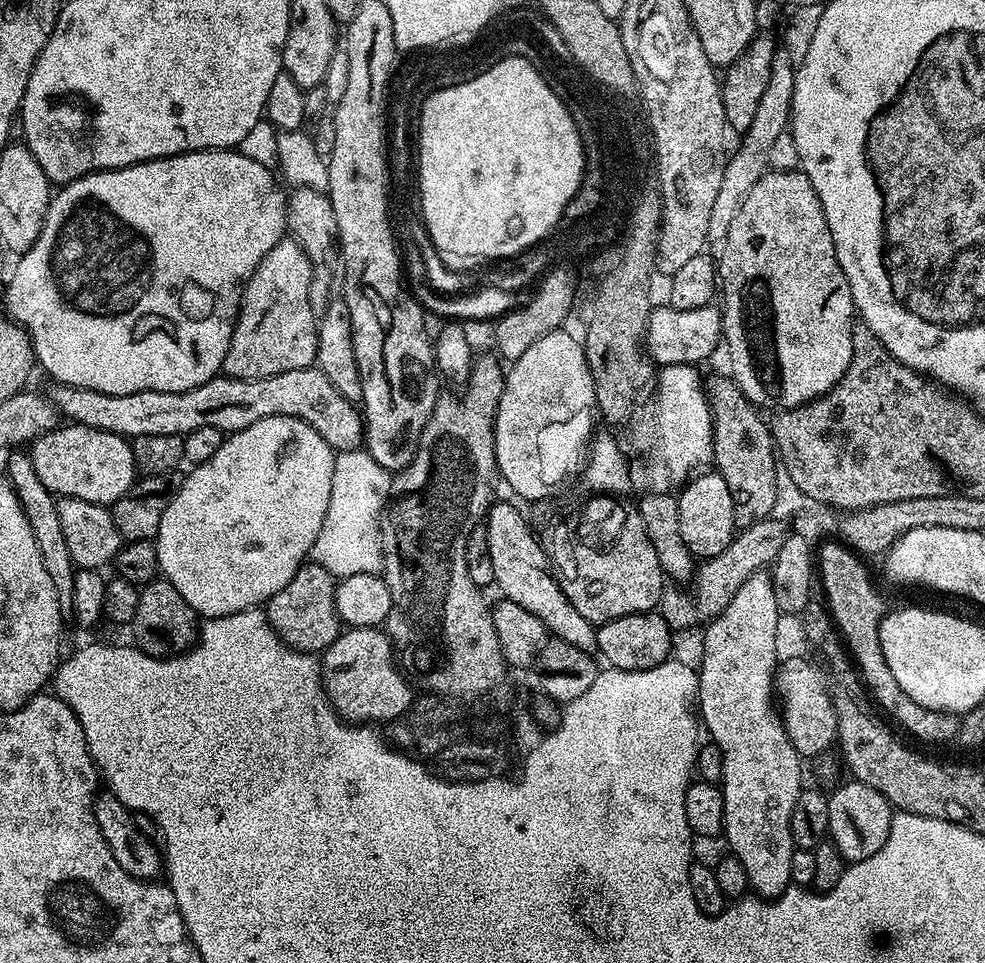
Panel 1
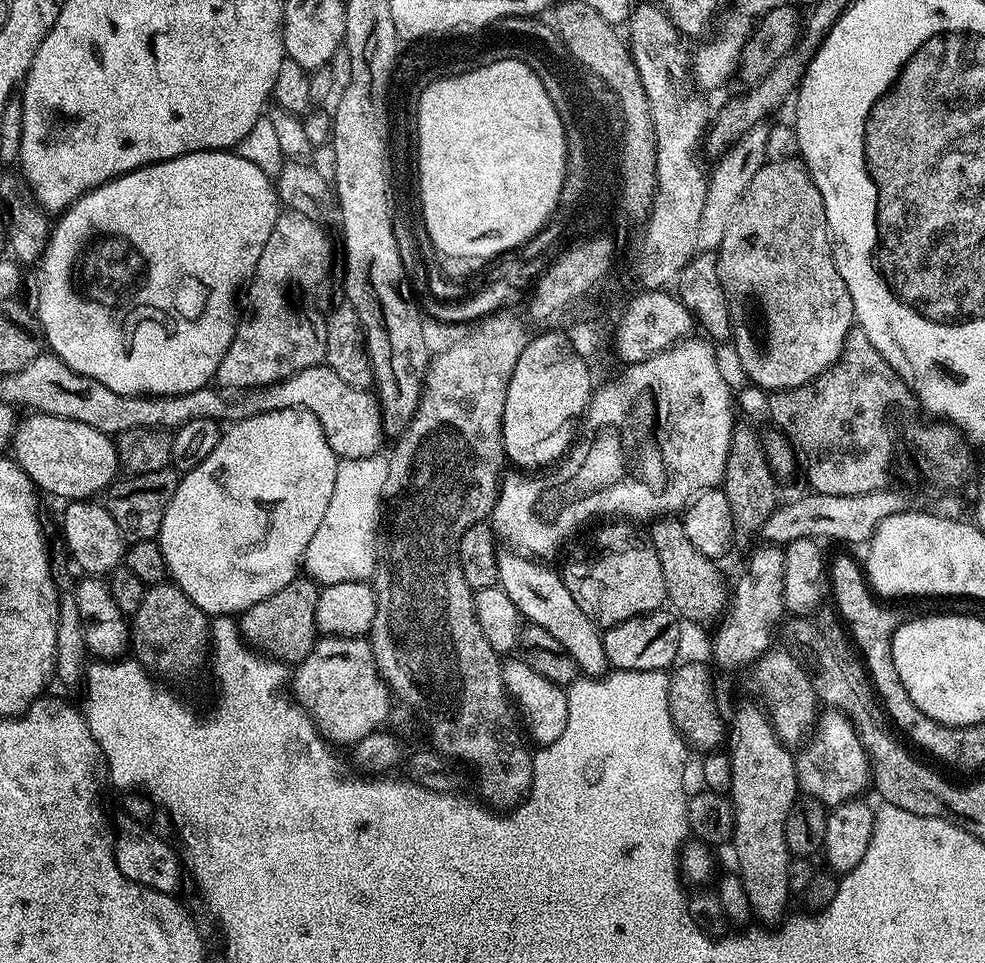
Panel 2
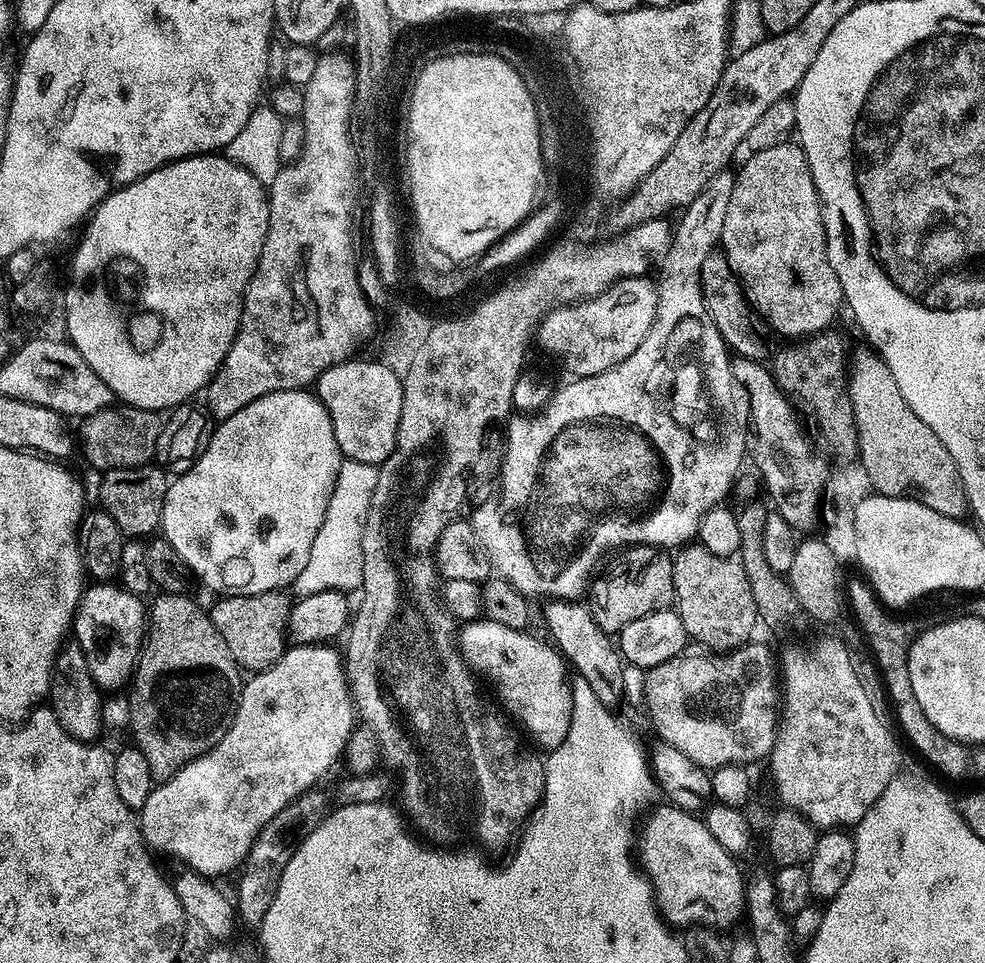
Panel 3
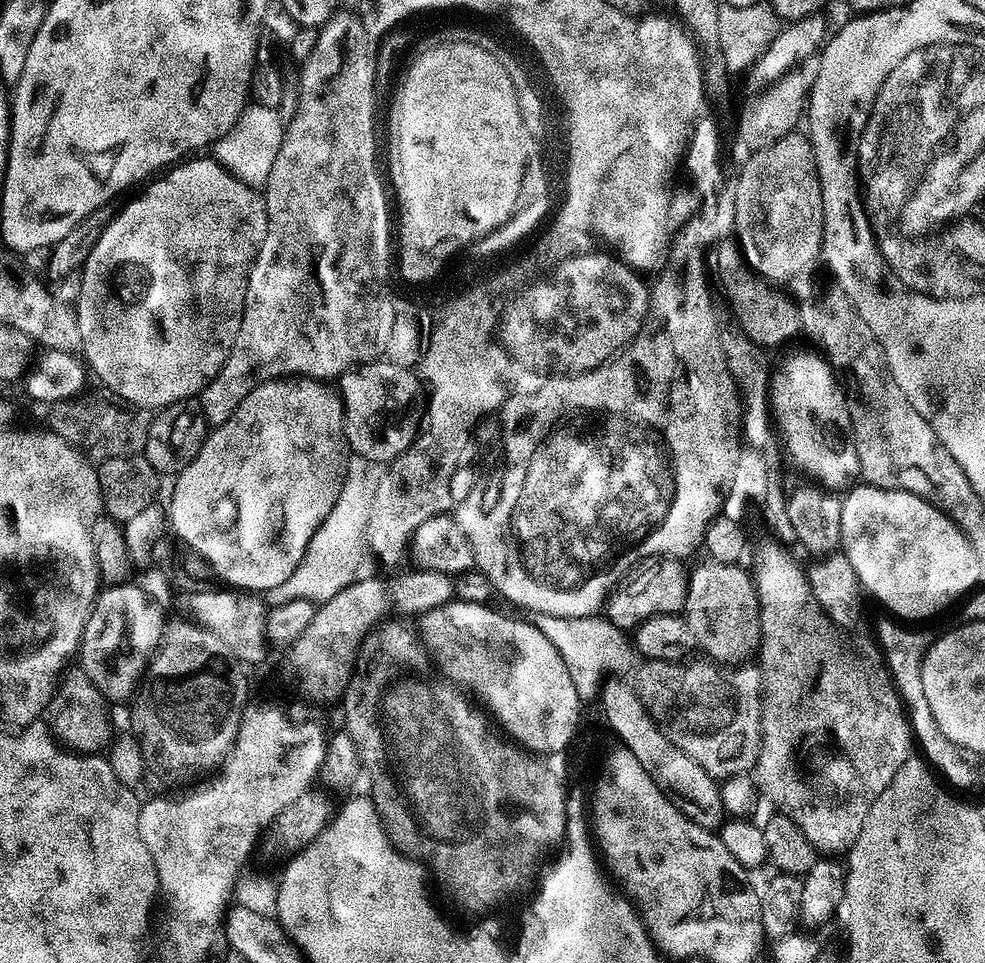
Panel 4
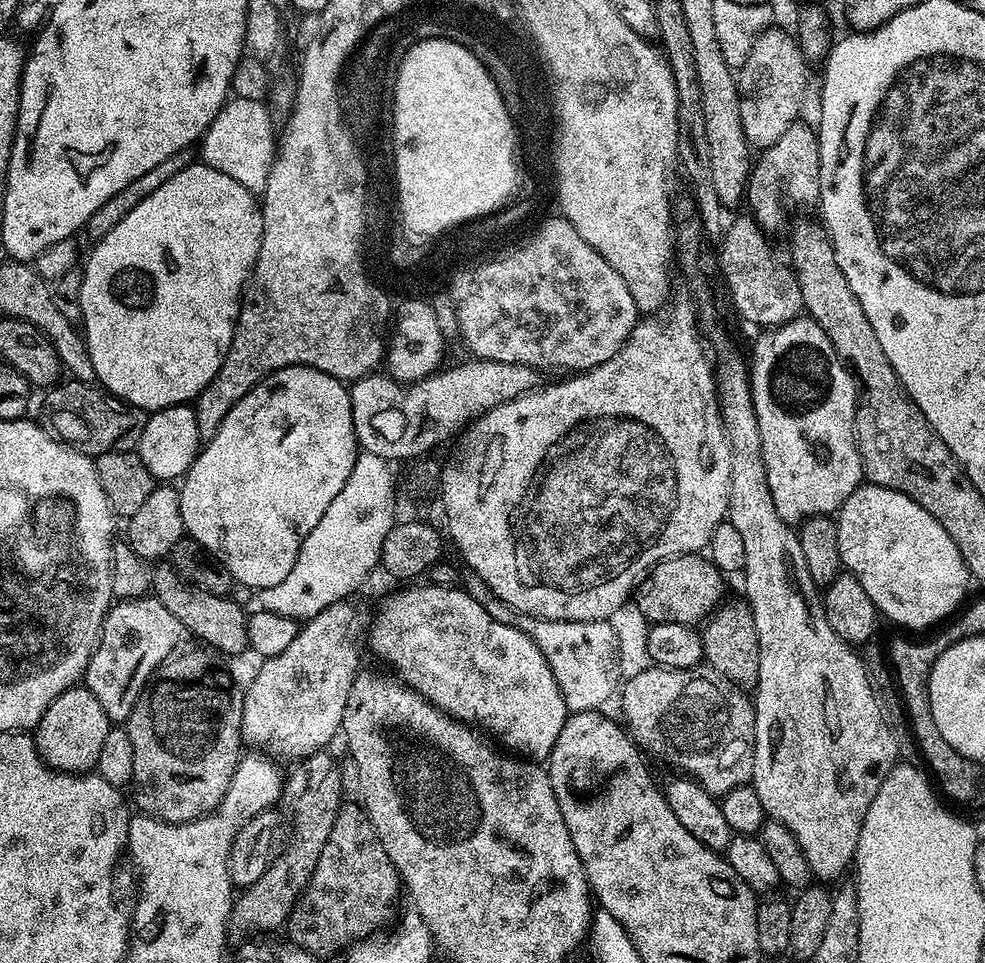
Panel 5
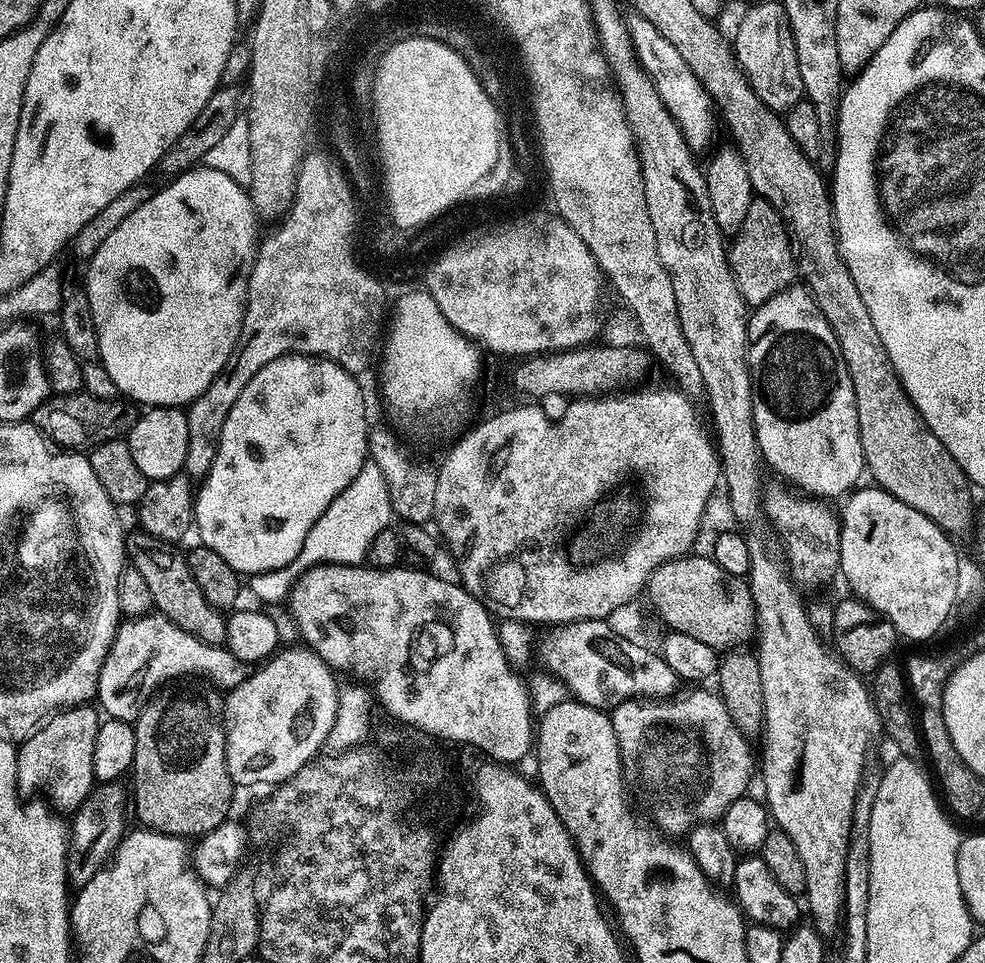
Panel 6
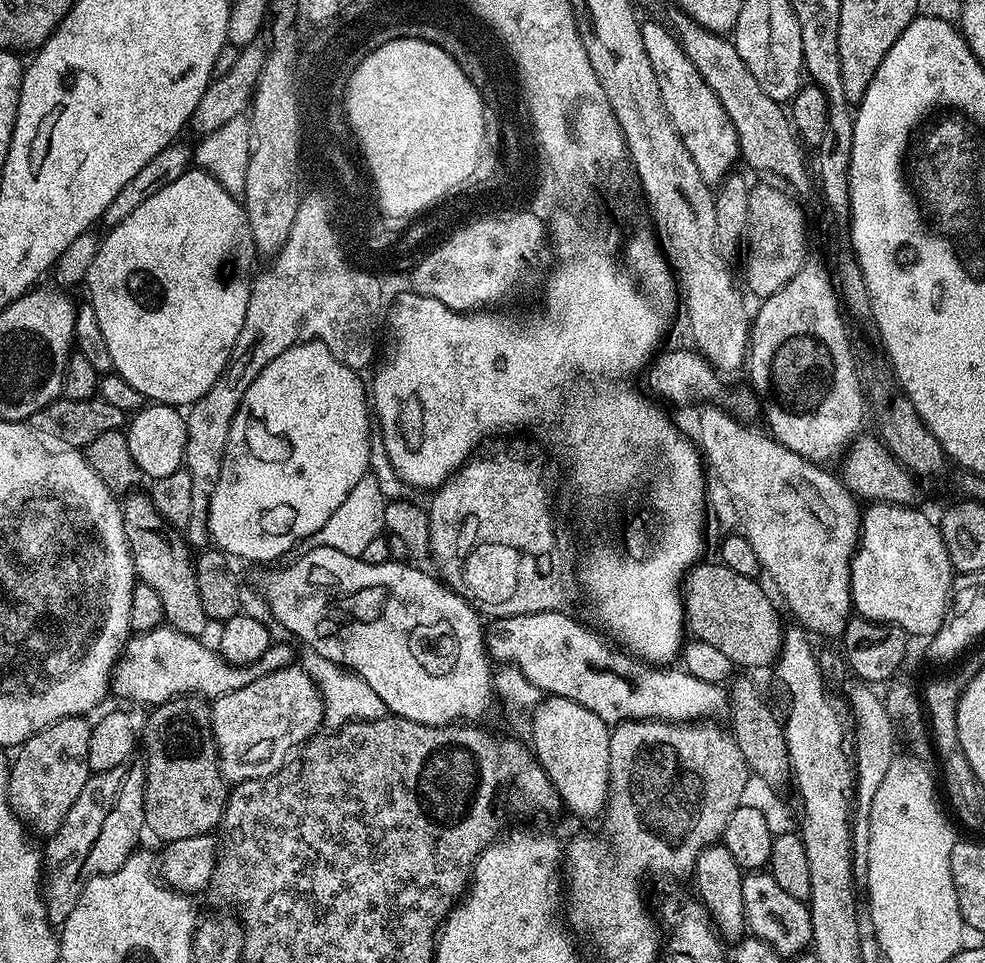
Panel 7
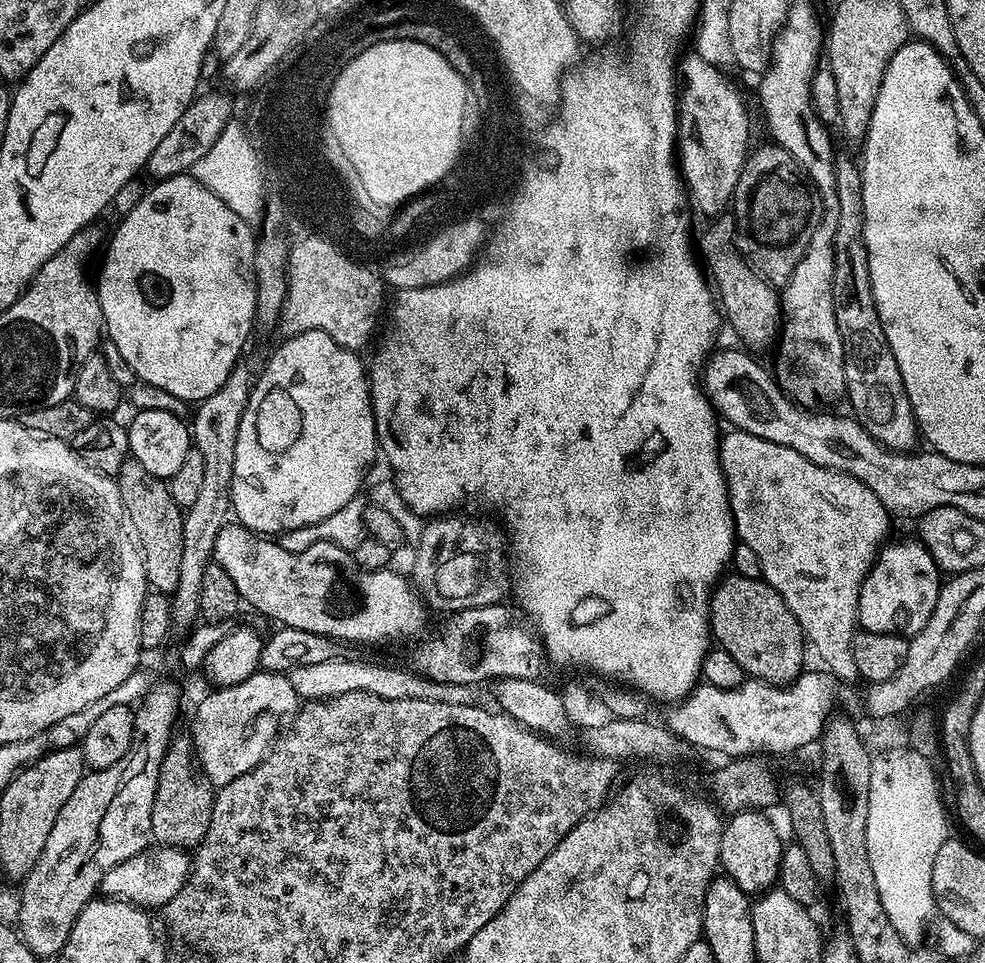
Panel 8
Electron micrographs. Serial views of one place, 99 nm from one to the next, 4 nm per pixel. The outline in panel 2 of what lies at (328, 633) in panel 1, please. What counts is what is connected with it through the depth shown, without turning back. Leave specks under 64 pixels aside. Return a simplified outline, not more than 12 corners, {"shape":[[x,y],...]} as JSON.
{"shape":[[297,575],[239,613],[257,653],[301,664],[318,639],[320,588]]}

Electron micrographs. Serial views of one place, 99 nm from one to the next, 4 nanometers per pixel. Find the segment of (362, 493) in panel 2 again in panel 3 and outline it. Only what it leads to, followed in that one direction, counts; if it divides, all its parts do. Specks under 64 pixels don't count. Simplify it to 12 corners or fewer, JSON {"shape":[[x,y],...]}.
{"shape":[[341,459],[297,597],[364,583],[379,467]]}

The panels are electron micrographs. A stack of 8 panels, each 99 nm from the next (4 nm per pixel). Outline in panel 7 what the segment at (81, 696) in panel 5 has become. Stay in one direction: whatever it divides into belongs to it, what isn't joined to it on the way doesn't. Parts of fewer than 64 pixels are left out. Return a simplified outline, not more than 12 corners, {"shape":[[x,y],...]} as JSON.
{"shape":[[48,724],[15,749],[8,805],[50,838],[89,778],[92,724]]}

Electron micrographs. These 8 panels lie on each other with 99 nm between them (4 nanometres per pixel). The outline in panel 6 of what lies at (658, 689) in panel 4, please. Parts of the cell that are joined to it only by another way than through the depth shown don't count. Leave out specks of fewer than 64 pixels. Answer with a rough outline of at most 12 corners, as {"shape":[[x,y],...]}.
{"shape":[[715,691],[610,712],[655,827],[719,821],[754,748]]}

